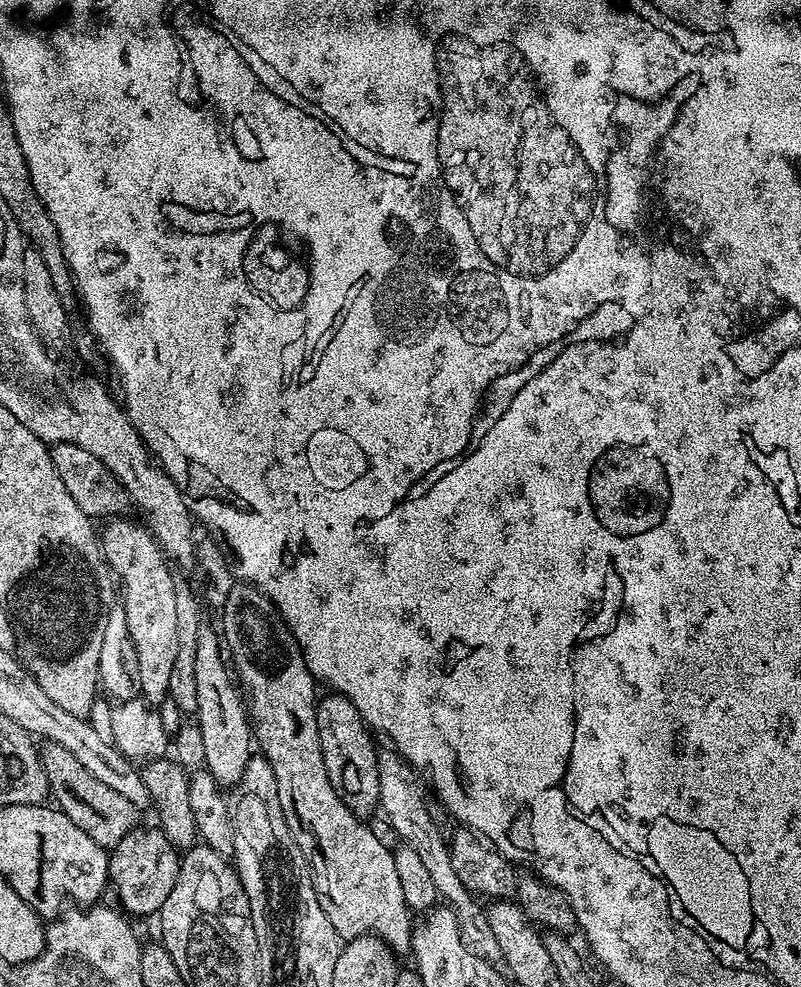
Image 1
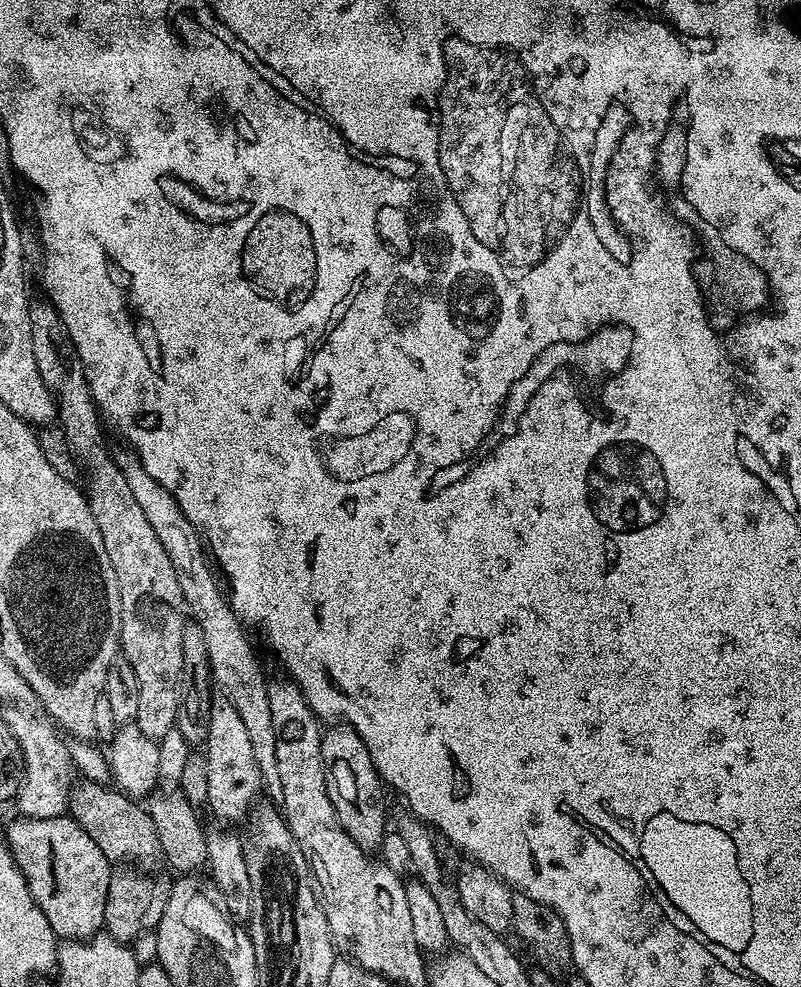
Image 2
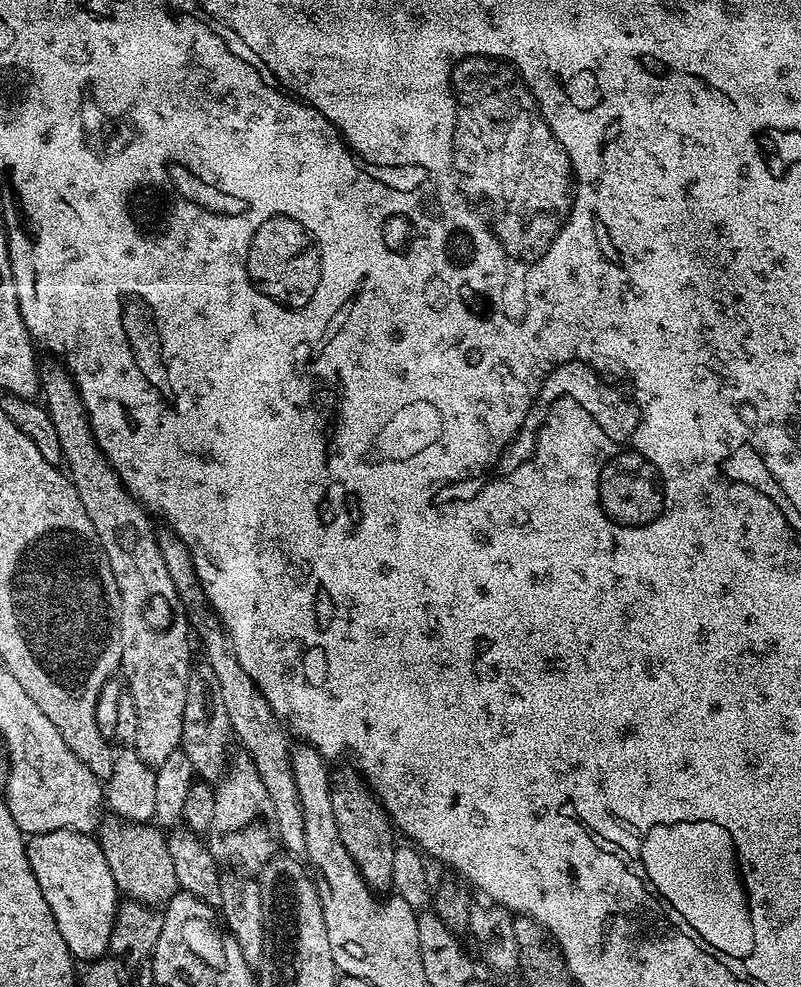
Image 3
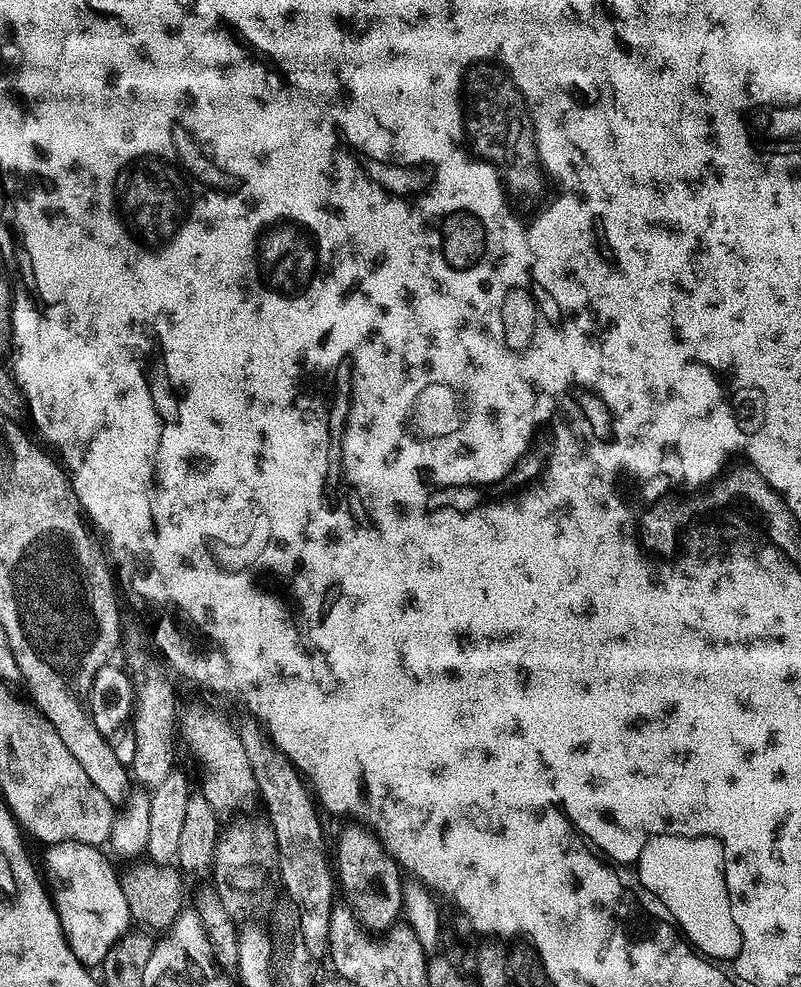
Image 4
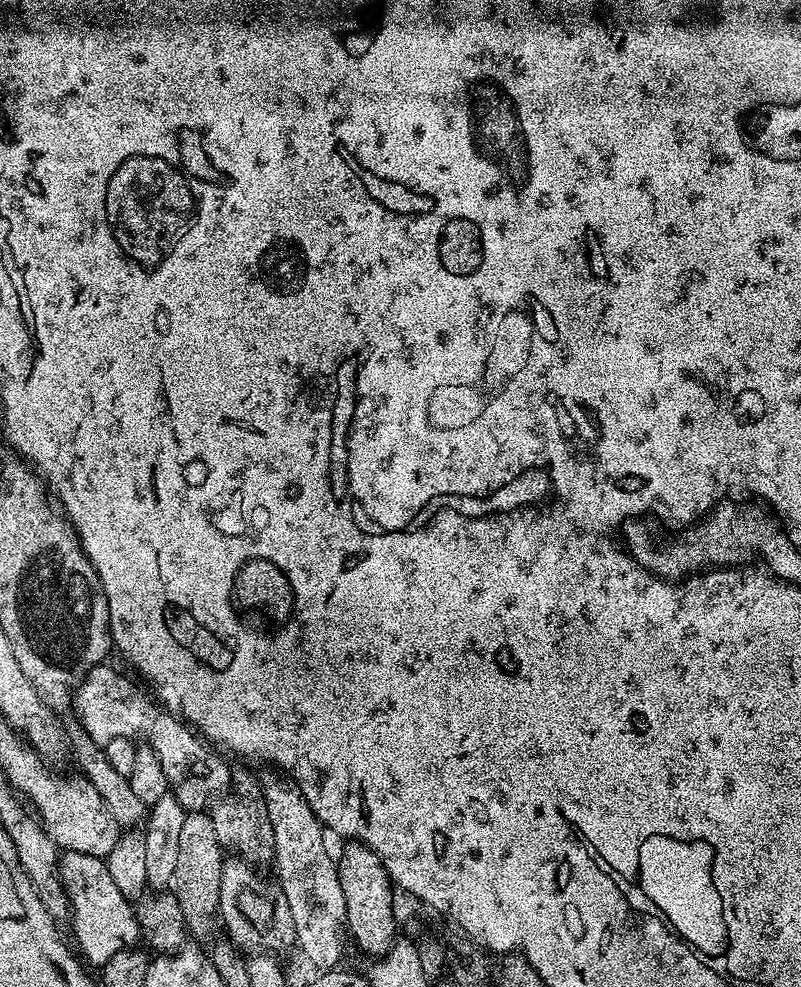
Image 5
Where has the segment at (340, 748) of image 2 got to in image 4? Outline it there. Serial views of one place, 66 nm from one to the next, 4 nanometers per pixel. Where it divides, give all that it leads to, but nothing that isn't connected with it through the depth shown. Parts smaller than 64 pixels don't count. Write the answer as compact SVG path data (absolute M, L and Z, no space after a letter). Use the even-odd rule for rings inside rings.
M360 822L345 824L348 825L341 830L336 840L336 862L334 858L339 885L341 882L361 923L371 931L385 931L399 919L402 912L402 870L372 828Z

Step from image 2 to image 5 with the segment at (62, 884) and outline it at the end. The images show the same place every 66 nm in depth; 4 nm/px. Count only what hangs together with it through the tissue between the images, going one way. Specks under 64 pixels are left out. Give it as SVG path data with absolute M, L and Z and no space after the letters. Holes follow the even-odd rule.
M65 851L58 863L60 881L64 883L64 893L68 895L72 936L77 944L75 947L78 952L80 947L79 955L85 965L93 964L93 969L99 970L106 962L110 962L110 958L114 958L114 954L135 945L136 939L141 939L137 913L114 884L103 859L91 857L90 854Z

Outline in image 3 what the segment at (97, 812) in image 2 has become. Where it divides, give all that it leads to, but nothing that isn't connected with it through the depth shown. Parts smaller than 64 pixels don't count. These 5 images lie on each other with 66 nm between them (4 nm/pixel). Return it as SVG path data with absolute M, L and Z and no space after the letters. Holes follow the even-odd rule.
M115 814L105 815L99 821L100 849L106 854L119 893L149 906L167 903L175 896L179 884L165 837L165 833L152 822L121 820Z

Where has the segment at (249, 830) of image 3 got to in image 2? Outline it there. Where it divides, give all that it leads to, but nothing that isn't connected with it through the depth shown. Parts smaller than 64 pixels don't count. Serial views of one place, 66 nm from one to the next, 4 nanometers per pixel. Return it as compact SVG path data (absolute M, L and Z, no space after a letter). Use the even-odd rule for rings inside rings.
M222 694L212 697L212 709L208 712L208 738L203 755L209 774L209 796L207 807L225 825L236 824L249 815L250 809L257 803L262 779L258 762L254 762L254 750L250 738L246 735L246 726L238 718L238 710Z

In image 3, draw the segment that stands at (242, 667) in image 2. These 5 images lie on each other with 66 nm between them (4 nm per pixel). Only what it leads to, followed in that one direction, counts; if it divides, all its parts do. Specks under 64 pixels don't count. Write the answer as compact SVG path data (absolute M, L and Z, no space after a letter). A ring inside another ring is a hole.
M161 531L158 539L162 558L166 558L166 570L170 570L170 578L174 581L174 590L178 590L180 601L190 609L191 627L200 631L200 644L208 655L205 656L206 663L214 670L214 678L218 678L220 704L226 706L235 739L240 739L239 747L254 762L258 778L262 778L262 783L270 794L270 802L274 802L274 818L278 818L278 834L283 851L288 854L303 853L306 846L306 826L302 826L302 806L298 802L298 786L294 786L289 737L250 674L246 674L246 670L242 670L242 666L236 661L236 655L228 643L228 633L220 627L215 612L204 605L204 592L200 589L200 579L194 570L190 550L171 531Z

